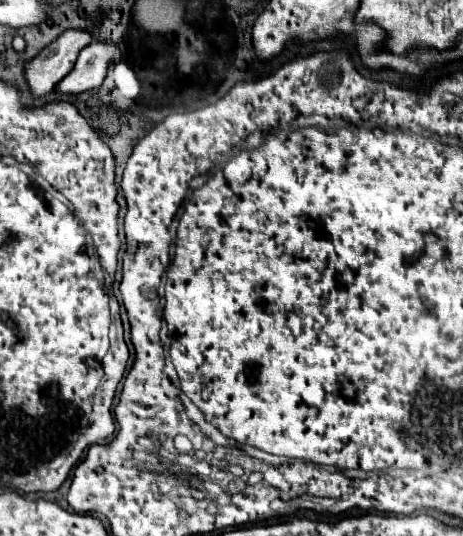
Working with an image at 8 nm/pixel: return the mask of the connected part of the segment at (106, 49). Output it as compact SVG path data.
M94 41L86 45L80 51L74 69L58 83L56 91L68 95L100 87L108 67L118 59L120 59L120 49L114 41Z

